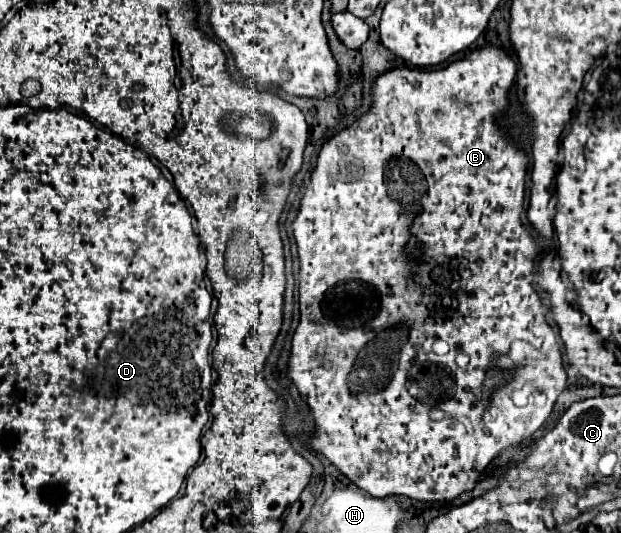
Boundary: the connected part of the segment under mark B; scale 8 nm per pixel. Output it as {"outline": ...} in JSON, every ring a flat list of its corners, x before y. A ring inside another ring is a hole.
{"outline":[[494,45,476,49,466,59,454,61,448,67,436,71,416,71,410,67,396,67,392,71,386,71,374,83,372,109,366,115,362,115,354,125,336,133,328,143,322,145,318,153,318,165,312,171,310,183,306,185,306,195,300,203,300,211,292,223,300,257,300,325,292,339,288,375,298,387,300,395,310,405,310,411,316,421,316,433,310,439,312,449,328,457,330,463,334,463,352,483,356,483,360,489,374,497,406,495,418,501,444,501,454,499,464,491,470,491,478,481,480,473,502,449,526,441,544,425,544,421,552,413,558,395,566,387,566,371,562,365,558,339,554,335,554,329,546,321,546,309,540,303,540,297,532,287,532,269,538,245,534,243,534,239,522,223,524,177,528,159,524,157,524,153,516,149,514,143,508,141,508,137,498,129,494,121,496,113,504,111,508,105,508,89,514,77,516,63],[436,339,444,339,450,345,450,351,442,357,434,355,432,351],[514,339,524,339,532,347,552,347,546,359,536,361,534,393,526,393,528,403,518,405,518,409,490,409,488,405,484,405,482,415,476,415,476,405,470,405,470,401,460,401,460,393,474,393,482,385,482,363,488,363,490,351,508,349,508,345],[458,353,466,353,470,357,470,363,480,367,470,367,466,371,460,369,454,361],[546,371,556,371,556,379,546,379]]}

